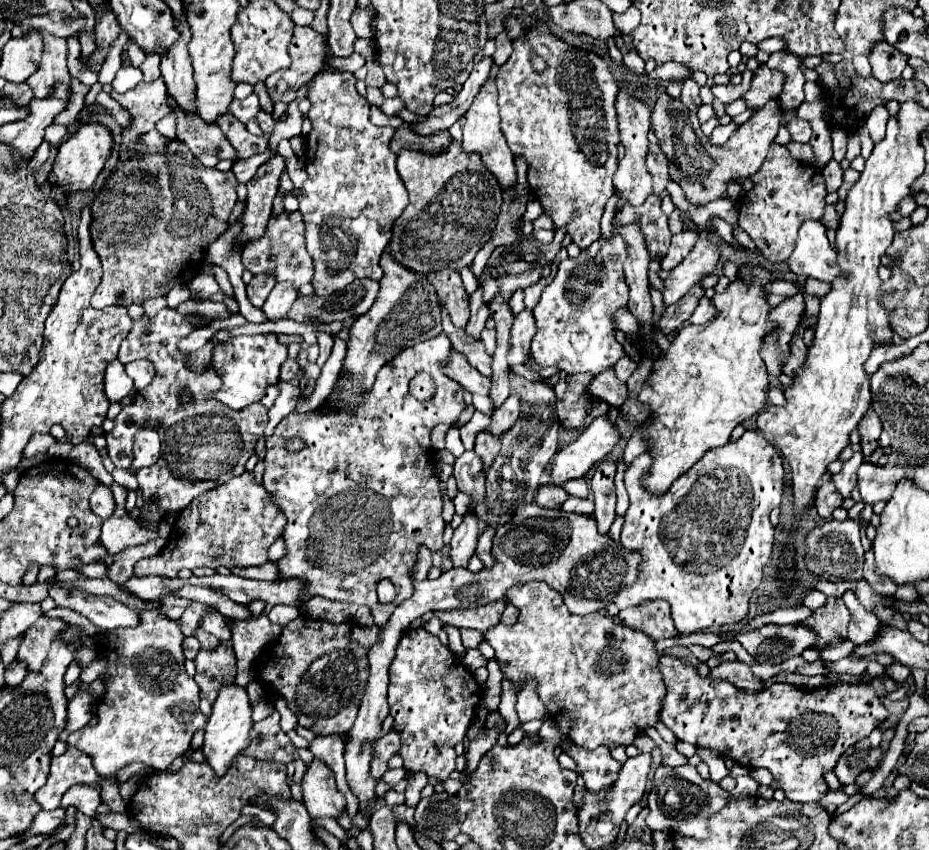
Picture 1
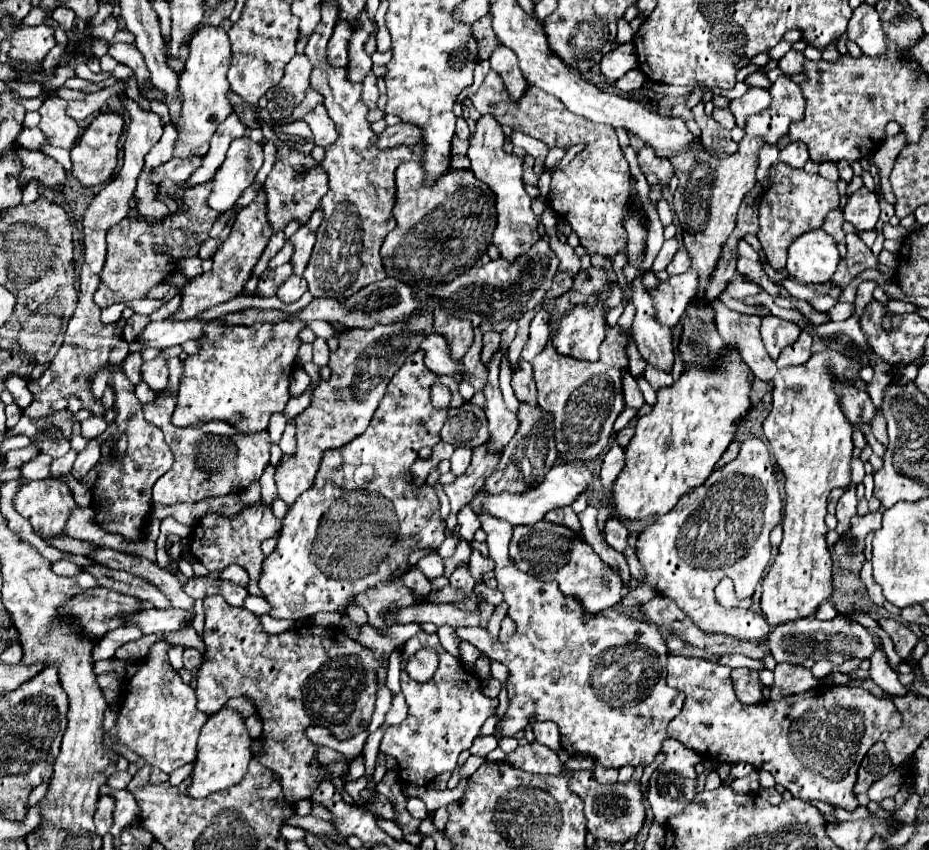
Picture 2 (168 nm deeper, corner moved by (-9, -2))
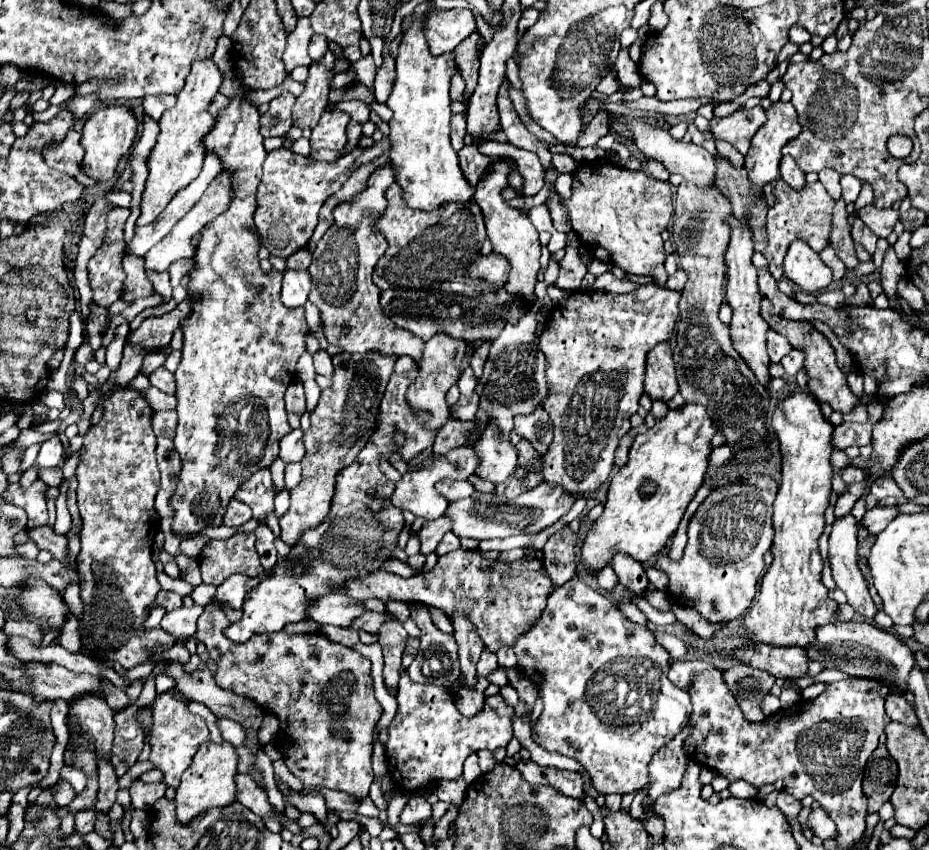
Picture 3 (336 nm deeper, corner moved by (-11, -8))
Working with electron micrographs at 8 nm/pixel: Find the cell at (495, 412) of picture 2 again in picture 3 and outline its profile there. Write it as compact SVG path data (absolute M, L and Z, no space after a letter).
M488 425L480 435L480 441L476 443L476 457L480 461L476 467L476 475L492 483L502 483L516 469L518 453L516 445L512 445L512 441L500 439L496 431L496 425Z

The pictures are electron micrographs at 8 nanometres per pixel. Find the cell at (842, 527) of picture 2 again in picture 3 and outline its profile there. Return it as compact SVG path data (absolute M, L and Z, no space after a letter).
M852 513L838 517L832 525L830 533L830 567L838 589L842 589L848 597L848 603L862 613L864 617L872 619L876 613L876 605L868 593L866 579L862 577L856 565L856 551L858 551L858 527Z

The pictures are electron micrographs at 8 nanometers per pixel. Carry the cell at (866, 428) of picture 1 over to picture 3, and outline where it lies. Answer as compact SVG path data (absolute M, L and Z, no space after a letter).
M768 297L762 299L762 315L764 319L768 321L768 325L782 333L790 343L792 347L796 349L802 349L806 353L806 361L804 361L804 367L808 369L808 389L816 395L816 399L820 403L828 403L834 411L840 411L840 413L850 413L856 405L858 405L858 397L850 391L848 387L848 381L846 381L846 375L840 371L840 367L836 365L836 355L834 355L834 349L832 345L828 343L828 339L818 331L814 329L812 323L796 323L796 321L788 321L788 319L780 319L778 315L774 315L772 311L772 303L768 303Z

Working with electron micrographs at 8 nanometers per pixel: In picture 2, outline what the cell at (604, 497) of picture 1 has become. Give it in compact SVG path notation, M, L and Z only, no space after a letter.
M610 517L610 519L606 521L604 537L606 537L606 543L608 543L612 549L620 551L620 553L624 553L624 549L628 547L628 529L626 529L626 525L620 523L616 517Z

